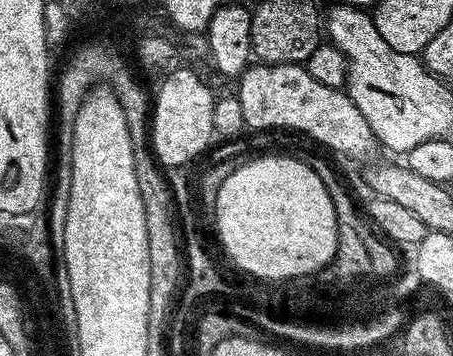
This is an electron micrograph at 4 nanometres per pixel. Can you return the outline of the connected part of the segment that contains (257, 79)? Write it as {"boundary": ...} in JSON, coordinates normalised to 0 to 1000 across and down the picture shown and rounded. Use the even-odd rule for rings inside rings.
{"boundary":[[[667,180],[552,183],[521,233],[519,264],[528,295],[536,295],[543,360],[585,368],[592,357],[640,357],[779,447],[797,447],[828,416],[819,351],[810,351],[810,329],[784,306],[768,264],[742,244],[704,239]]]}

